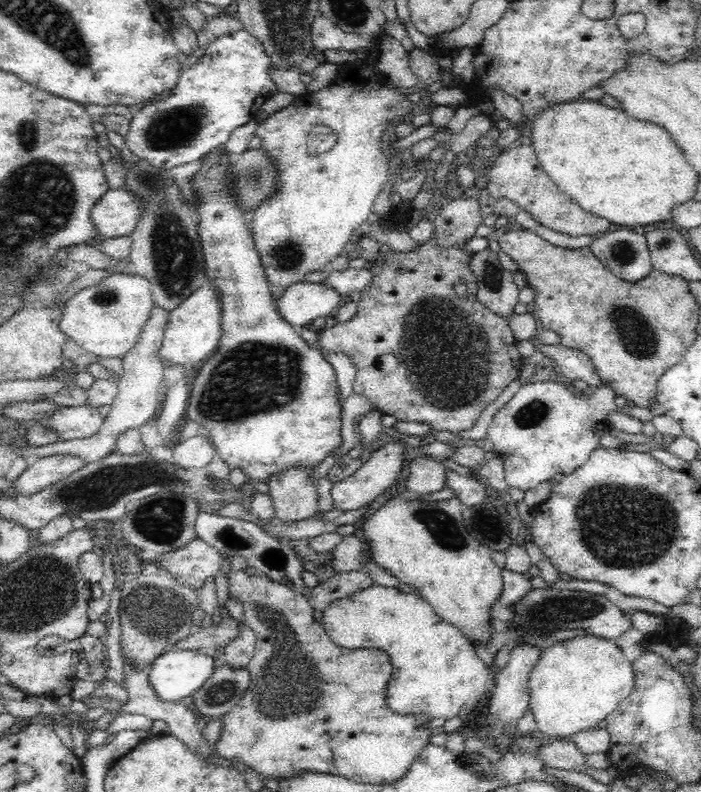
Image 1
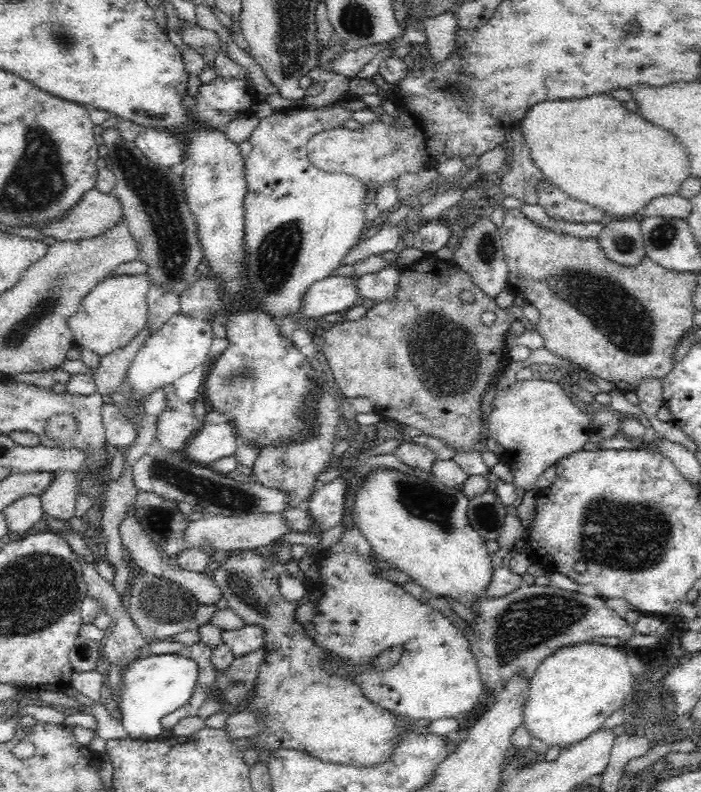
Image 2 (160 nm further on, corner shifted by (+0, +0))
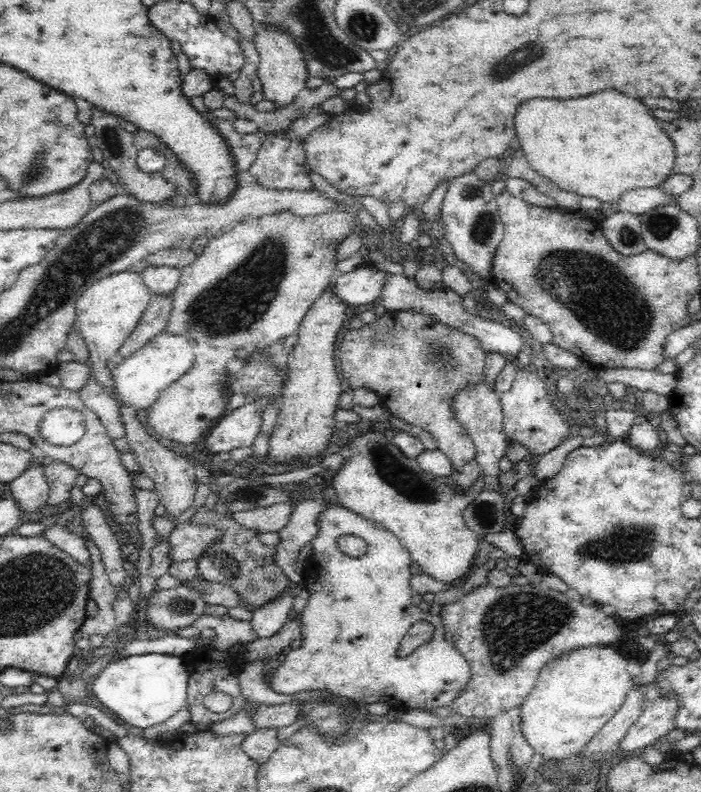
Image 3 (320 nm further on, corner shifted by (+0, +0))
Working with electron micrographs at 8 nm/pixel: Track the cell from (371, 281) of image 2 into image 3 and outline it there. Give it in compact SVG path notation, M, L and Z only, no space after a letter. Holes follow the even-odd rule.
M406 275L392 276L385 282L383 286L380 304L384 305L388 311L416 311L416 313L424 313L425 316L430 316L435 322L439 322L443 326L456 328L464 334L468 334L480 341L488 353L506 352L510 356L516 356L522 348L522 337L514 332L510 327L484 319L483 315L475 316L470 314L464 307L462 297L456 294L451 288L442 287L435 291L427 291L419 288L415 279L411 279Z

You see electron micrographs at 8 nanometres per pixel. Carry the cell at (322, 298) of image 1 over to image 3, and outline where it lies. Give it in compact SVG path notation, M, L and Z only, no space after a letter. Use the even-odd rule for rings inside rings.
M365 261L346 274L337 274L332 282L333 291L344 304L350 306L368 304L380 298L383 286L391 276L390 272Z

